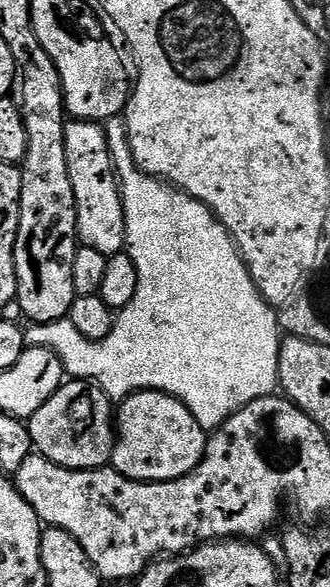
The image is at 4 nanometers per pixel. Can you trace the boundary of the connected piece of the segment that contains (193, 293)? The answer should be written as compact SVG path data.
M122 117L108 118L105 123L105 135L107 138L107 148L111 153L111 165L114 166L119 179L119 194L123 197L123 211L125 212L125 232L127 233L126 254L131 257L133 264L137 268L137 296L129 300L129 304L118 311L115 327L105 336L105 340L100 342L90 342L73 328L70 321L45 322L42 324L31 324L25 330L25 342L28 347L44 346L46 350L51 350L56 354L63 365L64 371L71 376L81 376L82 381L99 386L105 391L108 398L112 400L122 400L131 394L136 394L139 390L160 390L162 394L173 396L193 412L197 424L208 432L213 432L230 414L237 413L245 404L253 404L253 400L258 398L270 398L280 389L279 385L279 344L281 341L281 331L279 328L279 315L273 309L270 302L267 302L259 295L259 290L255 287L255 282L251 279L251 273L247 271L247 265L243 262L230 232L223 227L215 218L215 214L206 206L190 198L182 190L175 189L174 186L160 182L159 179L144 174L136 166L131 156L131 149L128 146L126 123Z

